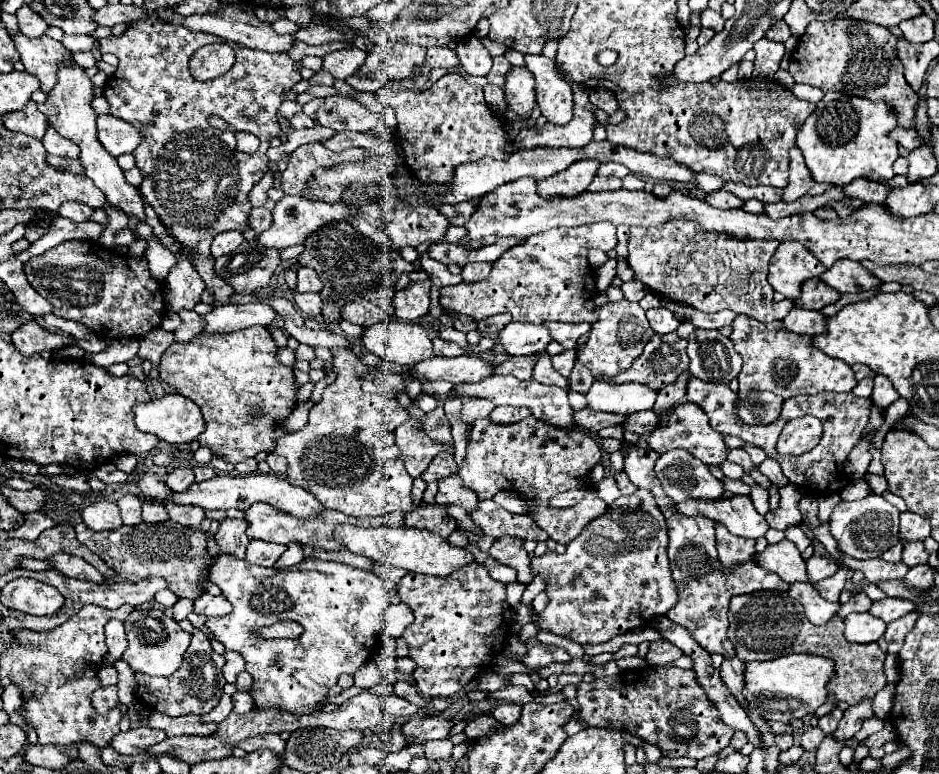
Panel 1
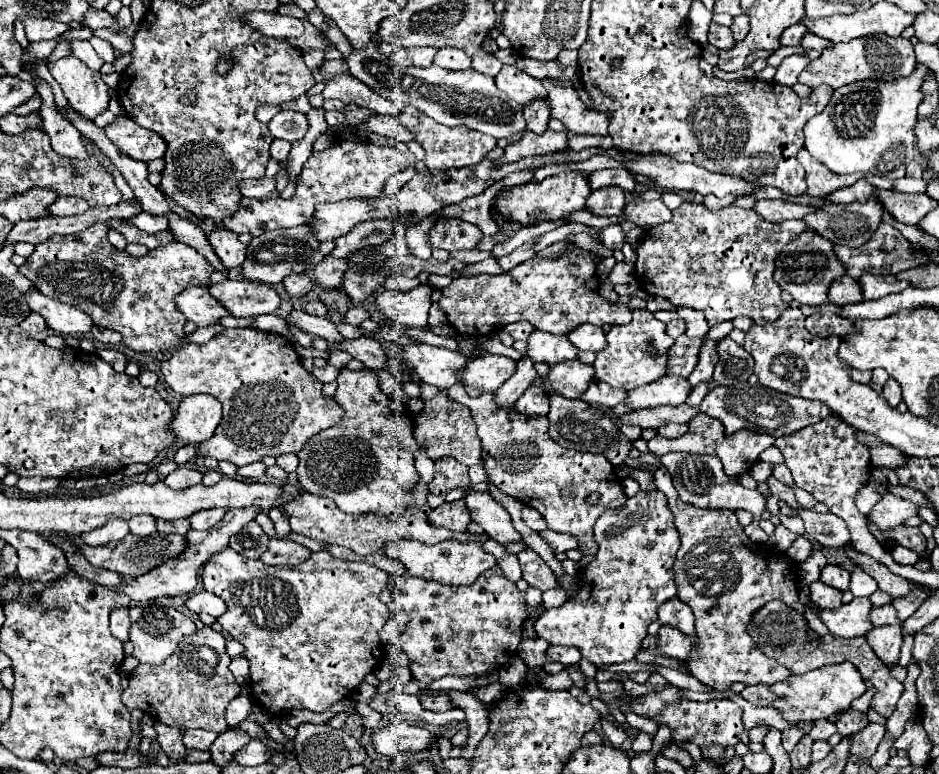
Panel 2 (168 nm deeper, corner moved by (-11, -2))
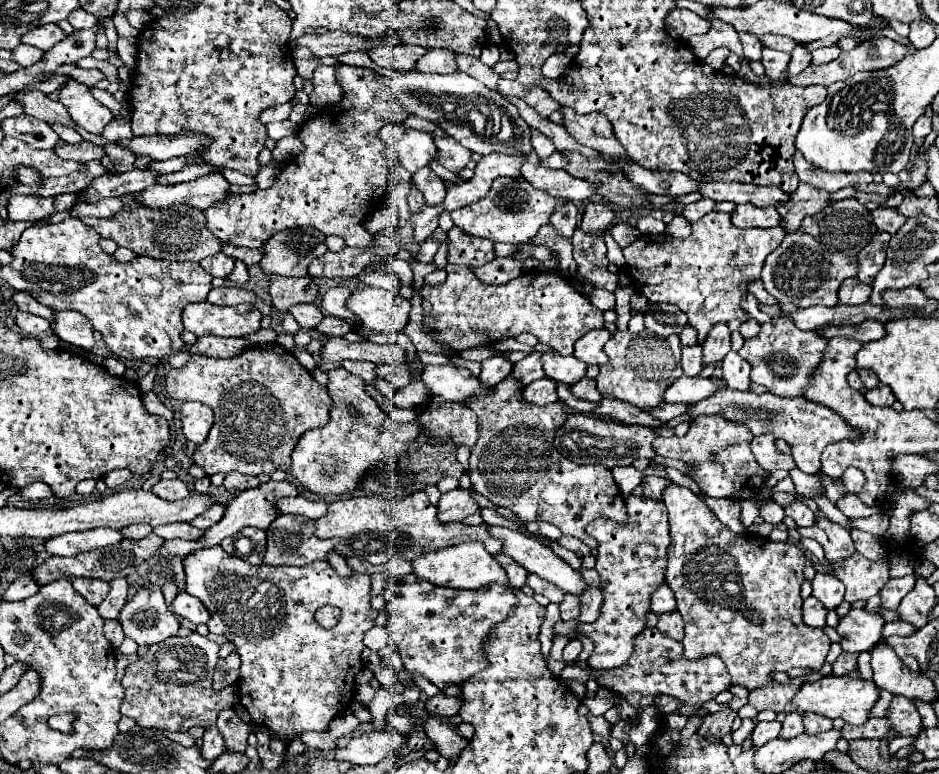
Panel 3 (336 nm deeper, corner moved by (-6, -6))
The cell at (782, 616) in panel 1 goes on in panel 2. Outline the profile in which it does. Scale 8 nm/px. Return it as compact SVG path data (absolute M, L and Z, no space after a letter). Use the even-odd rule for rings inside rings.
M772 600L766 606L762 606L756 614L752 614L752 622L748 624L748 634L752 636L756 646L766 656L774 658L776 662L780 662L784 666L790 666L790 670L794 670L794 674L804 674L812 668L820 668L826 664L852 662L858 668L858 672L862 674L862 678L872 688L876 688L870 708L886 718L894 712L894 706L904 692L902 682L898 682L896 678L890 676L888 668L884 668L884 664L880 662L880 658L876 658L874 650L868 646L868 642L864 638L836 638L832 634L826 634L816 640L808 640L808 624L806 624L806 618L802 616L802 612L786 606L780 600Z

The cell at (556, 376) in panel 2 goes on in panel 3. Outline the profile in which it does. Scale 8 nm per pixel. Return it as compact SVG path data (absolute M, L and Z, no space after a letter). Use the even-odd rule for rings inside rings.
M583 378L575 386L571 386L571 392L573 392L575 398L581 398L581 400L589 400L589 402L601 400L601 394L595 386L595 380L589 380L589 378Z

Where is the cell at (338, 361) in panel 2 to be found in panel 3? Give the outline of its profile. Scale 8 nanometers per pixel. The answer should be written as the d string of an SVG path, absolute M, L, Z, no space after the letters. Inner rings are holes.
M345 360L345 362L341 362L341 366L347 368L351 374L363 378L367 384L372 383L373 385L373 378L377 376L377 374L375 374L375 364L373 364L373 362L355 362L355 360Z

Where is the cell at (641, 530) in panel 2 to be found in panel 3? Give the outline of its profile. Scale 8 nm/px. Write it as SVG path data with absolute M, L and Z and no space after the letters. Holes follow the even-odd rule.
M631 494L625 498L625 504L629 512L627 524L617 524L613 520L599 518L587 526L587 534L599 542L595 570L601 574L601 580L605 580L605 602L599 620L593 624L579 624L577 620L561 620L555 624L557 634L575 638L575 628L579 628L585 636L593 640L595 650L589 656L589 666L593 668L613 668L623 664L631 656L633 640L645 628L649 596L665 582L667 546L671 544L671 536L667 530L669 522L663 502Z

